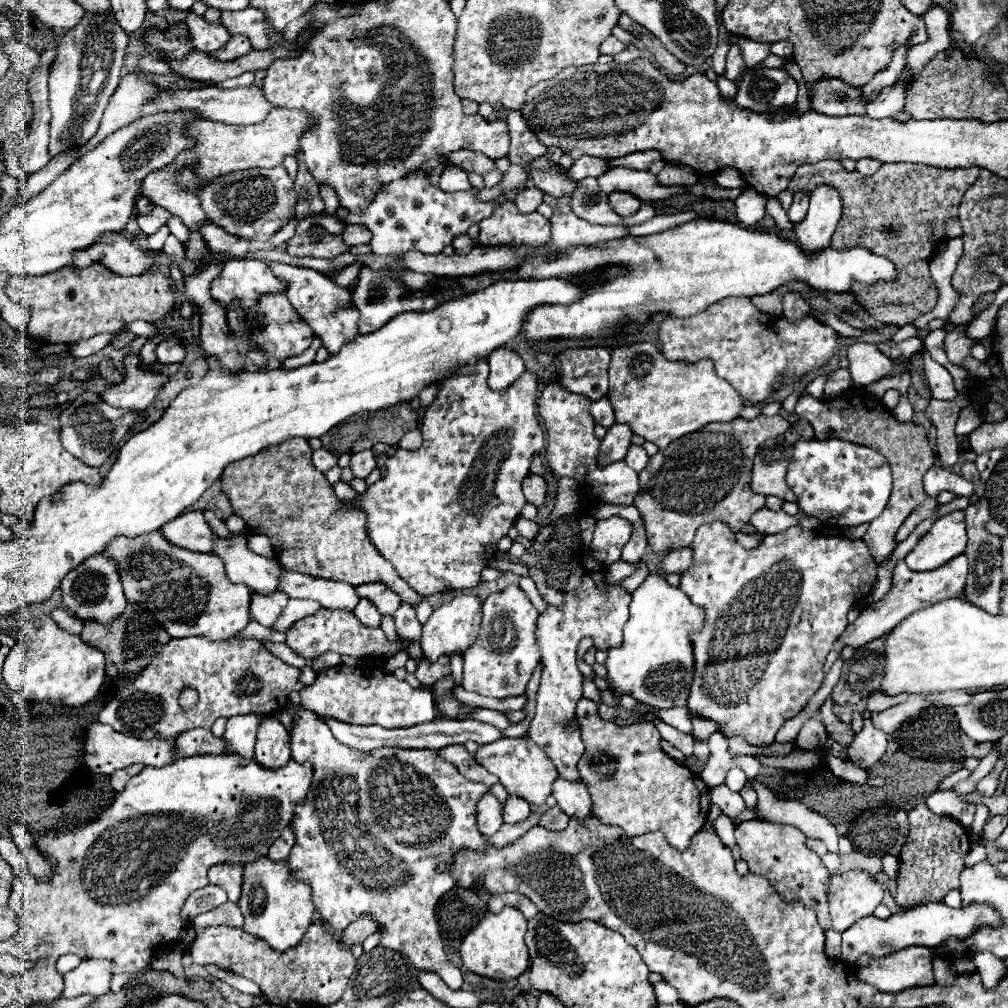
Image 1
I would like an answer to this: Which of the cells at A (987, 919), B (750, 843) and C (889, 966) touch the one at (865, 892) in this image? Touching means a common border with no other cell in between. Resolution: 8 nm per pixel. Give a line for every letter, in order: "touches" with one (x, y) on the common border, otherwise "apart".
A: touches (862, 918)
B: touches (827, 902)
C: apart

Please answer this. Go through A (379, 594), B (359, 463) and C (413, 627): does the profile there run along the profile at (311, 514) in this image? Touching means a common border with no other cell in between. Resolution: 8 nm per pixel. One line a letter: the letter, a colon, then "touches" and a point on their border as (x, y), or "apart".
A: touches (382, 583)
B: apart
C: touches (409, 602)

